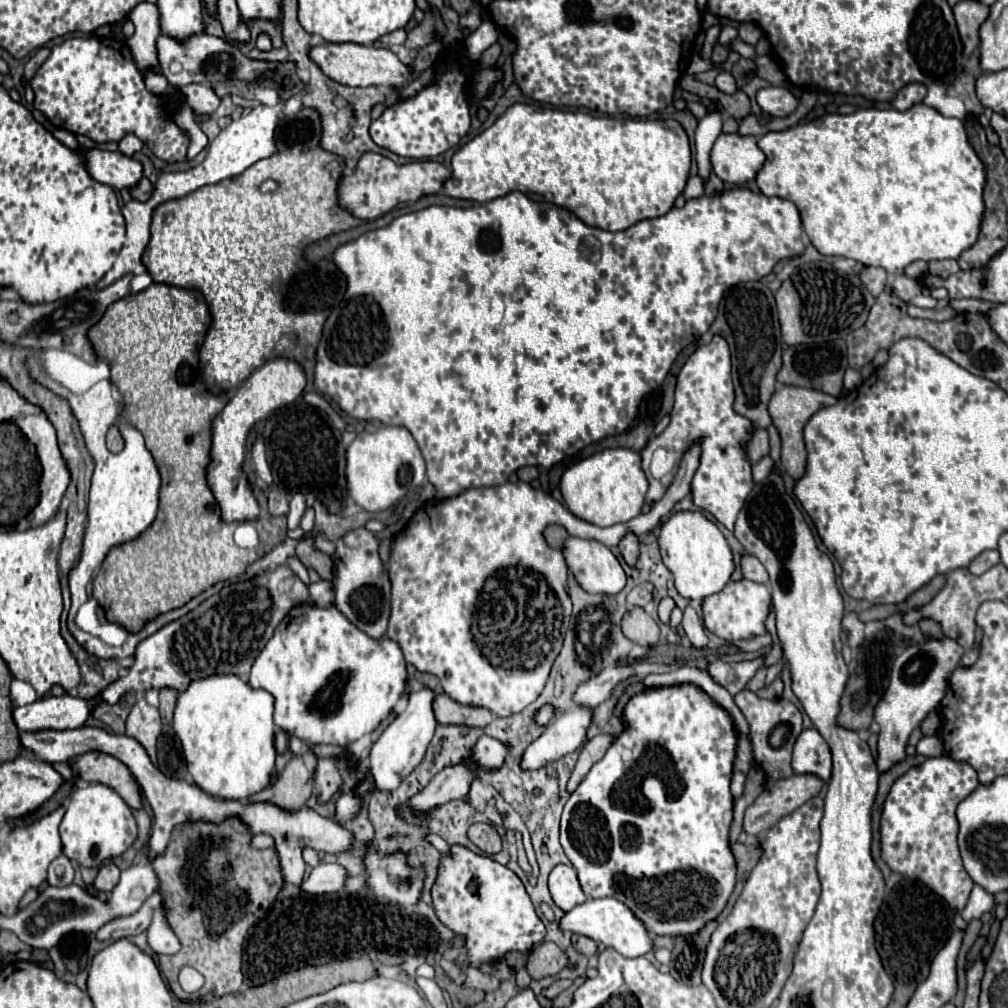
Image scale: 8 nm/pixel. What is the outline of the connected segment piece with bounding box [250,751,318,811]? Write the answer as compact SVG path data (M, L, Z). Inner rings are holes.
M306 751L294 757L274 785L250 797L250 801L272 801L282 809L300 809L312 795L314 771L318 765L318 757L312 751Z

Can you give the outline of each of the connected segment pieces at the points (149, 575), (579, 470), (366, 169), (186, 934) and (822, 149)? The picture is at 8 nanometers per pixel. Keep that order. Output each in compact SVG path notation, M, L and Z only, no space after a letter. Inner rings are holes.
M154 283L140 293L132 293L108 307L98 325L88 331L98 357L108 359L112 367L112 383L124 395L128 421L144 435L158 471L162 475L160 511L148 531L120 547L114 547L104 563L102 571L94 577L92 597L104 607L108 621L120 623L130 633L138 633L148 621L186 605L206 589L220 581L228 581L244 575L250 563L256 561L256 551L240 549L232 535L238 523L226 523L220 517L220 507L206 483L206 471L210 465L210 435L212 419L226 407L230 397L226 393L212 393L200 373L198 349L210 327L210 311L204 295L172 285Z
M606 449L568 467L560 479L560 491L566 507L580 519L598 527L626 523L642 513L648 479L642 469L642 457L632 449Z
M364 153L354 175L344 175L340 179L340 205L360 219L378 219L392 211L398 203L414 203L426 195L436 195L444 187L446 179L450 179L450 175L450 169L446 169L442 163L414 161L408 165L396 165L382 155Z
M226 819L218 825L214 823L182 823L178 827L174 827L170 843L166 847L166 853L158 859L152 861L152 867L160 879L160 891L164 897L164 909L166 909L166 917L168 923L172 927L172 931L178 935L182 949L176 955L164 955L160 957L160 971L162 977L168 981L172 993L180 999L180 1001L200 1001L206 995L214 995L214 997L222 997L228 993L236 993L240 983L242 983L242 941L248 933L248 929L270 909L270 905L274 903L278 891L282 889L284 881L282 881L282 871L280 871L280 863L278 863L278 855L276 849L252 849L250 847L250 833L246 829L244 823L240 823L238 819ZM190 965L194 969L198 969L206 983L200 991L196 993L184 993L182 987L178 985L178 971Z
M918 103L910 107L908 111L896 111L896 109L862 109L852 115L826 115L816 121L804 123L804 125L794 125L786 131L778 133L768 133L758 139L758 147L766 155L764 167L756 175L756 183L760 191L766 197L782 197L790 199L798 211L802 220L803 231L812 245L818 249L822 255L840 255L854 259L862 265L868 267L882 267L892 275L902 275L904 269L914 263L914 261L936 261L936 259L958 259L958 255L966 249L970 249L978 241L978 231L982 225L982 215L984 215L984 185L986 185L986 169L976 151L972 149L964 123L954 117L946 117L934 107L928 107L924 103Z

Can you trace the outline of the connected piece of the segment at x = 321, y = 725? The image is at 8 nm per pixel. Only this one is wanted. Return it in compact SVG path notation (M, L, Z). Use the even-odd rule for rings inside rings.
M298 605L276 627L272 639L256 657L248 685L252 689L264 689L274 697L274 723L290 735L318 745L350 745L366 733L372 733L382 719L390 715L406 685L406 661L396 641L382 637L372 639L358 627L354 627L334 605L320 609L316 605ZM338 681L342 689L328 689Z

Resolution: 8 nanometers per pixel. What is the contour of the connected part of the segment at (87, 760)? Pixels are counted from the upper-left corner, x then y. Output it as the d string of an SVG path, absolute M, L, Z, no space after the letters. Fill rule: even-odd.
M92 751L78 759L78 763L72 761L72 765L78 767L82 783L104 783L112 787L132 809L142 809L144 801L140 795L140 787L134 781L128 767L118 761L112 755Z

